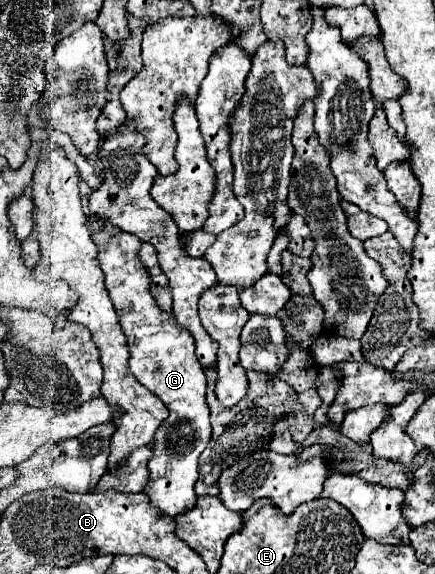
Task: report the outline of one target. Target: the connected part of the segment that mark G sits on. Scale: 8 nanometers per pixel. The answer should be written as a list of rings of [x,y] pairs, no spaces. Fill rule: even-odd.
[[[112,223],[102,231],[92,233],[98,247],[98,263],[104,273],[104,283],[118,313],[120,327],[128,339],[130,359],[128,371],[154,395],[162,399],[170,415],[154,435],[154,455],[148,461],[150,479],[144,487],[150,503],[166,517],[174,517],[196,503],[194,483],[198,481],[198,457],[210,441],[210,411],[206,405],[206,375],[194,355],[192,335],[180,327],[172,313],[158,309],[150,295],[150,277],[136,253],[142,241],[124,233]]]

